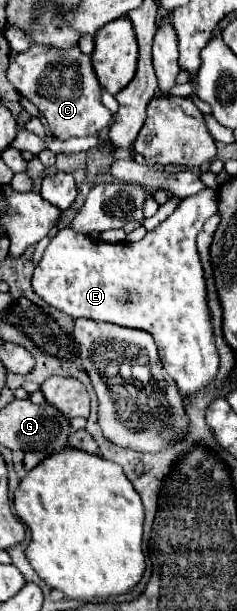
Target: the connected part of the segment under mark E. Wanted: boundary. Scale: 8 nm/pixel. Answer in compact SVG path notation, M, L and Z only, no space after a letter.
M208 189L190 199L182 199L166 221L162 221L156 229L148 231L144 239L136 243L106 243L102 239L90 239L82 233L76 233L72 227L60 229L46 247L32 277L34 291L48 305L76 319L88 317L94 321L108 321L122 327L138 327L150 331L158 345L162 365L176 381L178 389L186 399L196 395L202 387L210 385L216 379L220 367L220 357L212 331L212 315L208 307L204 269L196 249L196 235L202 229L204 221L210 215L218 213L218 201L214 195L216 193Z

